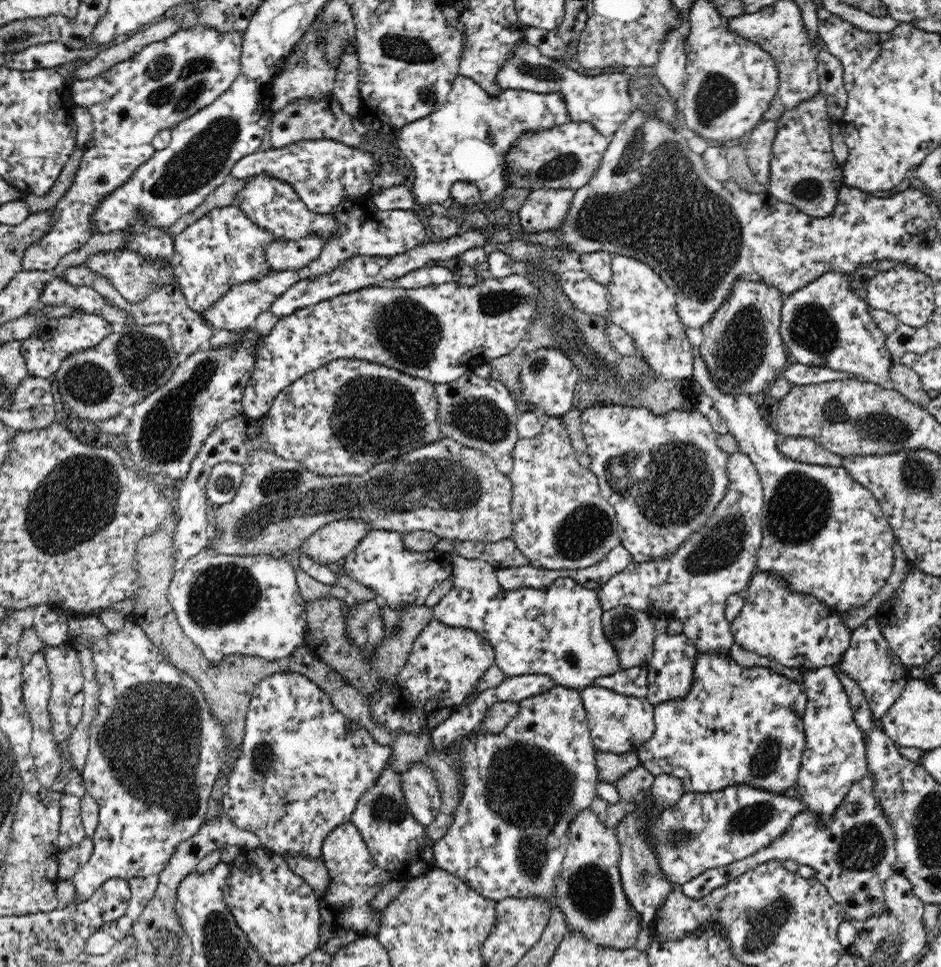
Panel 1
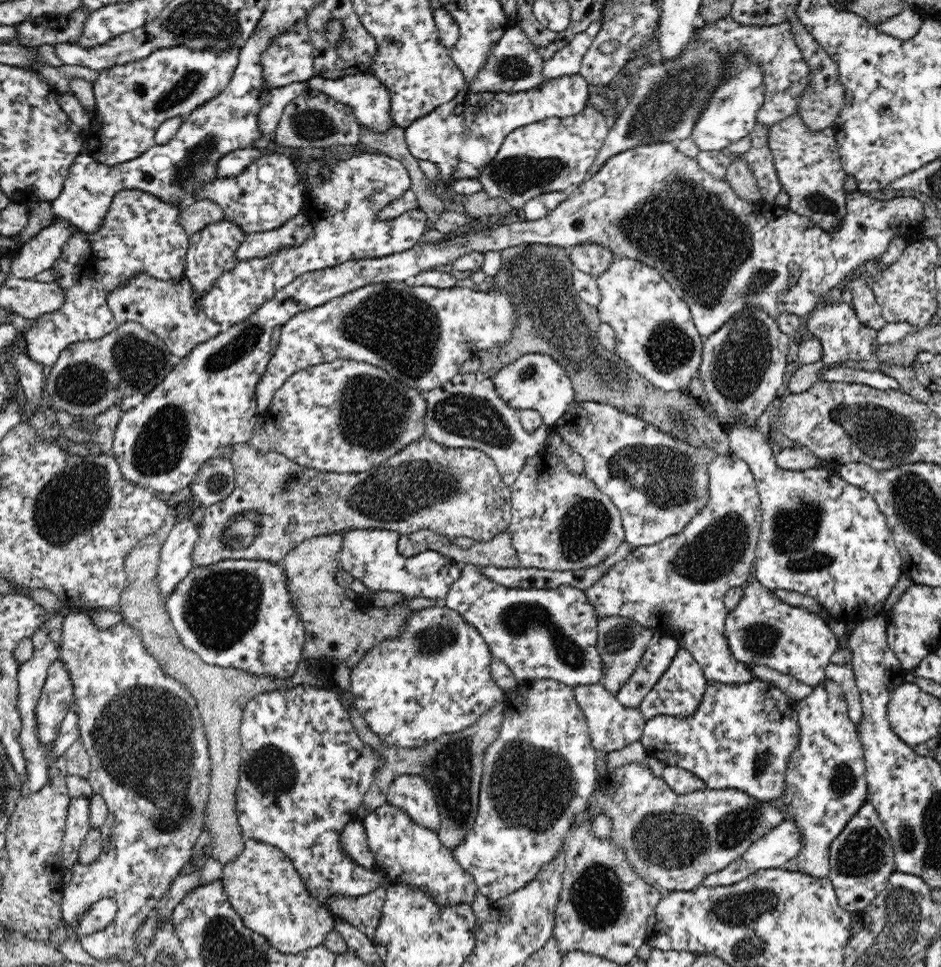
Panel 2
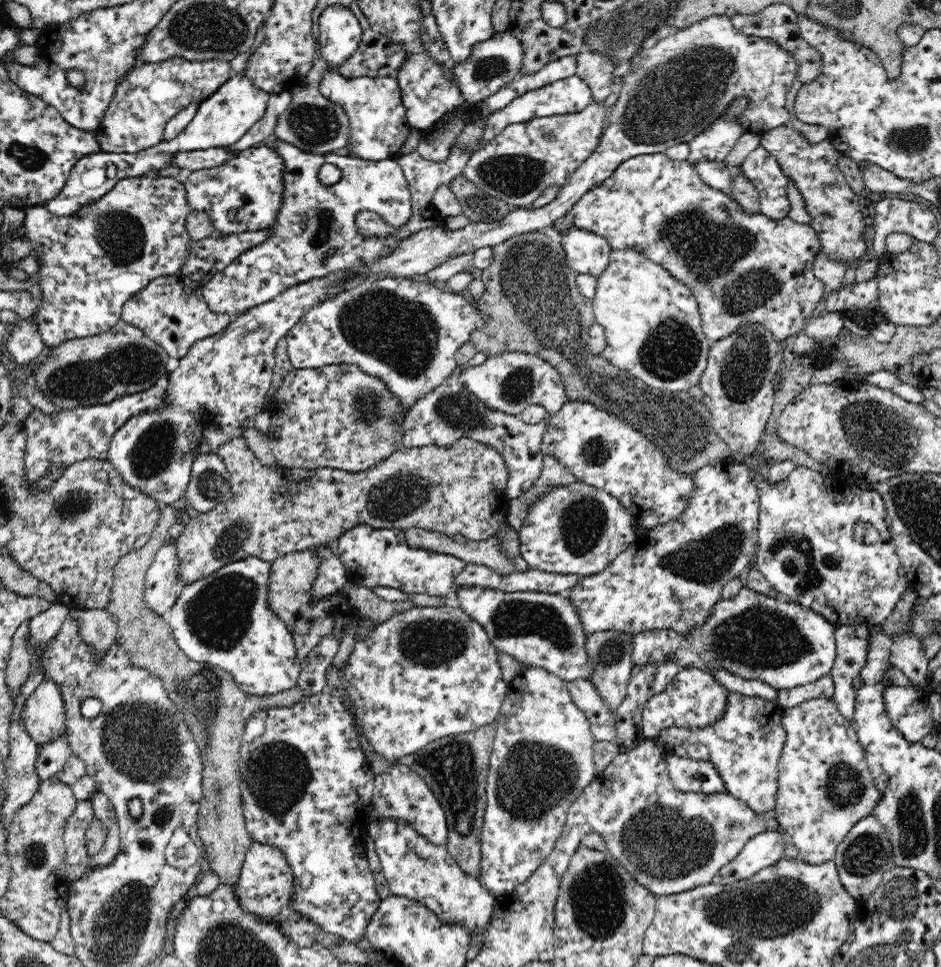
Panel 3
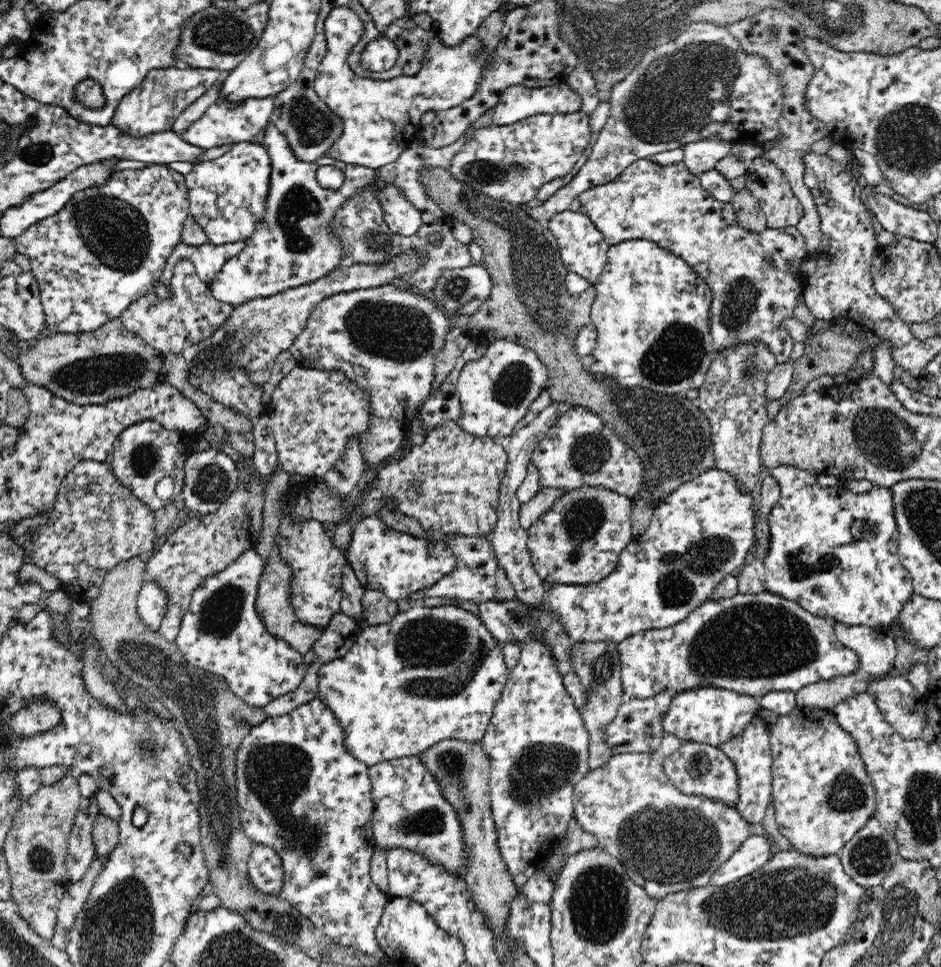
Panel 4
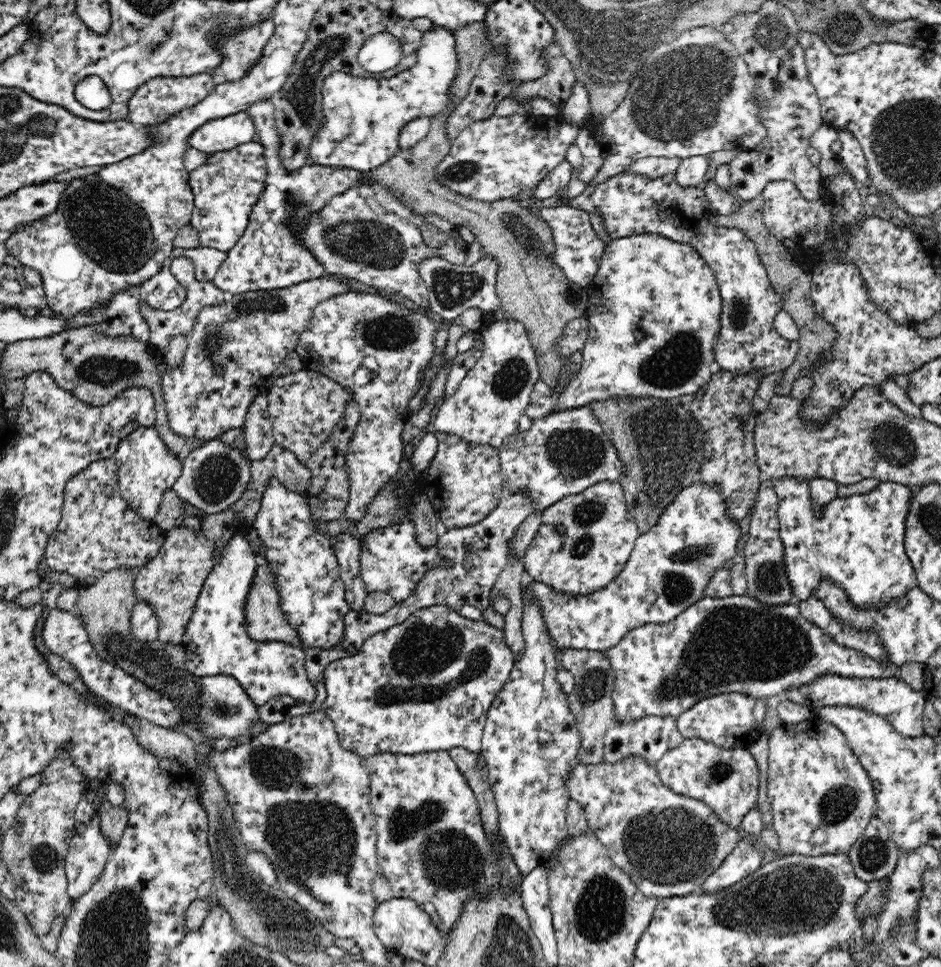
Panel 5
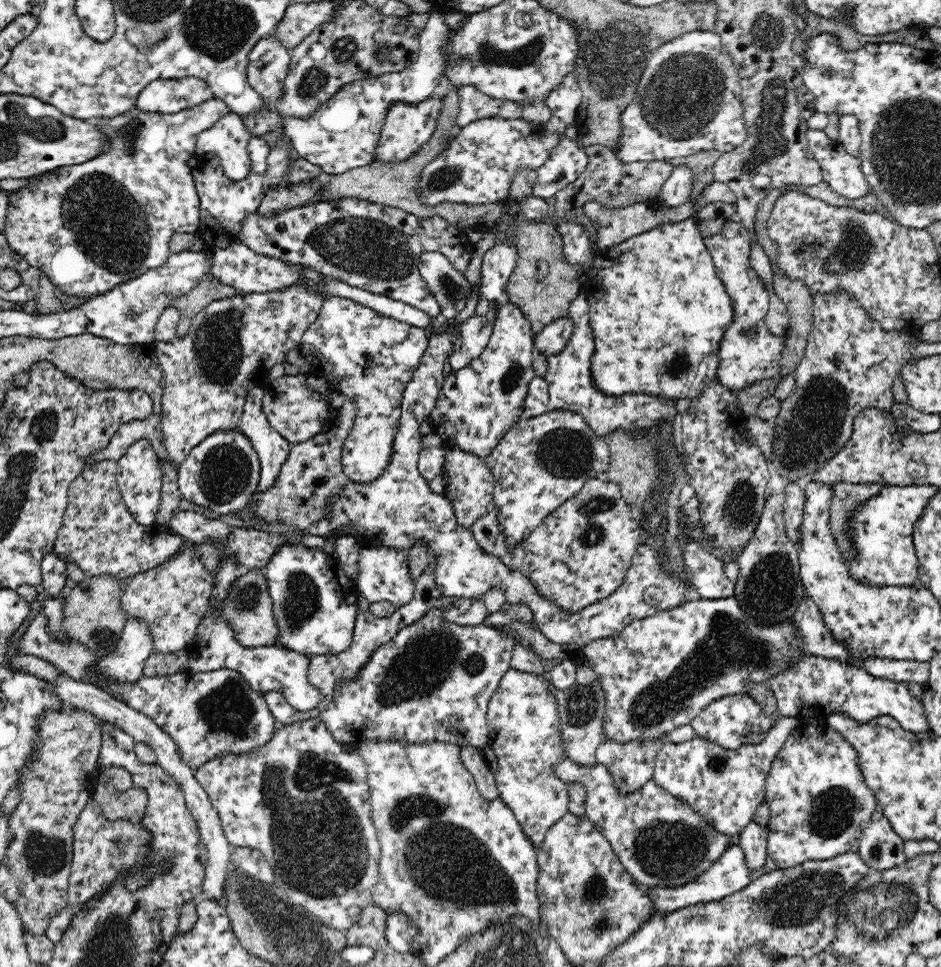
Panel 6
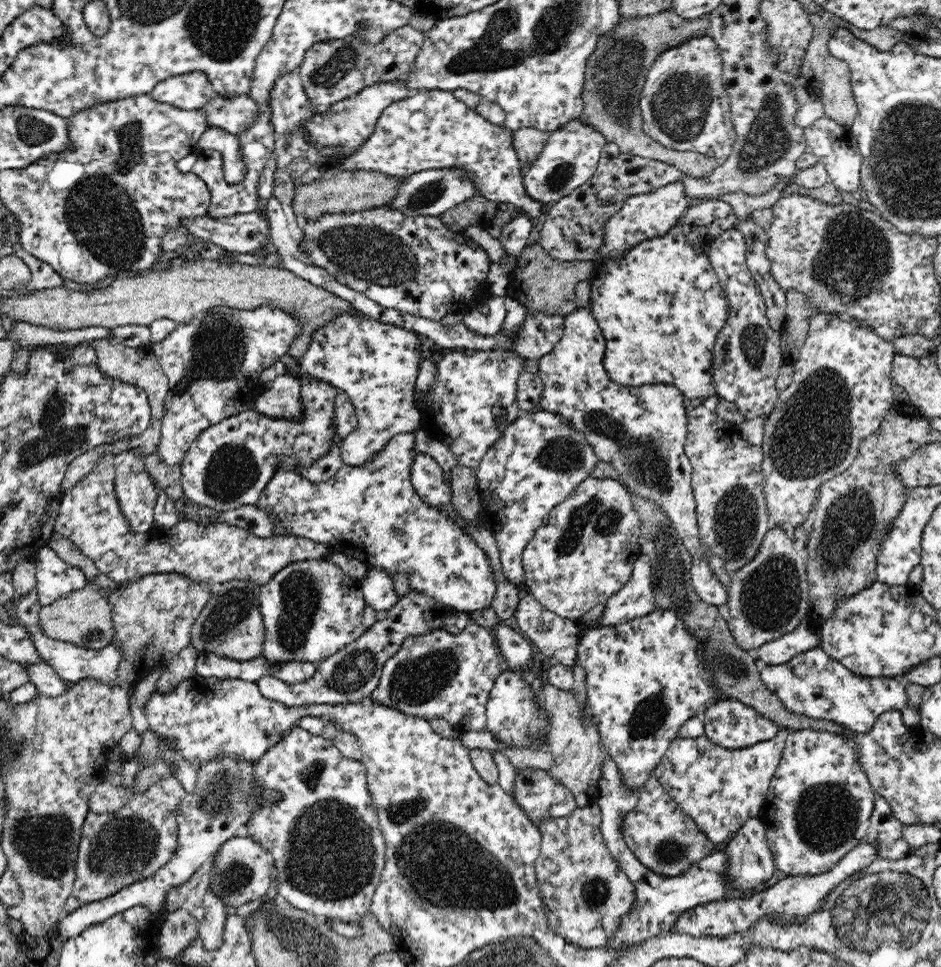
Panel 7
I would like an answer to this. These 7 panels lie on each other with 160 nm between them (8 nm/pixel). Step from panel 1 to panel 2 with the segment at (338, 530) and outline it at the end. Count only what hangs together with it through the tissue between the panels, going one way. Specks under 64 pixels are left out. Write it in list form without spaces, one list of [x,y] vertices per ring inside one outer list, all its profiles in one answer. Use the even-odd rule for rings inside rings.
[[[346,532],[312,536],[284,556],[281,564],[287,576],[289,593],[293,598],[294,610],[302,619],[306,631],[303,648],[304,660],[319,660],[326,665],[329,661],[345,662],[354,670],[364,656],[380,641],[397,639],[405,629],[407,620],[416,612],[407,607],[407,599],[390,606],[363,607],[354,602],[354,596],[334,579],[334,558],[341,551]]]

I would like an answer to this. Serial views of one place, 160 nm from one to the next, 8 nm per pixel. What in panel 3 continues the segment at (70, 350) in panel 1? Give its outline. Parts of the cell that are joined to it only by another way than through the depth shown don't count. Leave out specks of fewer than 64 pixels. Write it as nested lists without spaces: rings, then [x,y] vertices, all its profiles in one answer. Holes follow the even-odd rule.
[[[169,177],[155,179],[126,178],[126,180],[120,180],[106,196],[102,196],[98,202],[90,204],[88,208],[82,208],[78,214],[74,214],[74,216],[70,216],[70,218],[55,216],[42,205],[27,208],[25,218],[22,222],[25,226],[25,236],[27,236],[30,243],[32,243],[33,252],[42,259],[40,268],[37,270],[37,275],[40,279],[39,287],[41,288],[42,304],[39,306],[38,314],[36,314],[36,324],[44,346],[50,350],[56,348],[65,340],[86,338],[108,332],[108,330],[114,328],[116,324],[121,321],[122,306],[124,306],[124,302],[126,302],[129,297],[134,296],[138,290],[142,290],[149,281],[152,281],[155,278],[172,276],[173,274],[180,272],[185,265],[185,262],[188,260],[188,256],[190,256],[190,244],[192,240],[185,227],[190,212],[191,209],[187,202],[185,186],[182,186],[182,184]]]

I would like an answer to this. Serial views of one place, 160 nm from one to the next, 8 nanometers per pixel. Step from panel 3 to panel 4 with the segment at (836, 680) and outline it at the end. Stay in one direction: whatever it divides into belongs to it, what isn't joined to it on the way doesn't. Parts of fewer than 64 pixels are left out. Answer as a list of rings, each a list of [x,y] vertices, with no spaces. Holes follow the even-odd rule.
[[[833,622],[836,638],[858,656],[859,669],[870,675],[894,670],[896,646],[886,626],[845,625]]]

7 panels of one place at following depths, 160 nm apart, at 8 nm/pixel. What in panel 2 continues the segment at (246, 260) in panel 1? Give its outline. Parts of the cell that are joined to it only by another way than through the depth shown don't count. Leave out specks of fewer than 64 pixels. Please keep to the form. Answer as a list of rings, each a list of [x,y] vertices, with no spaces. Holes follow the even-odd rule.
[[[226,219],[204,226],[190,235],[186,261],[184,261],[184,276],[194,294],[202,298],[215,287],[217,280],[225,273],[230,272],[239,262],[238,248],[246,242],[247,233],[238,224],[234,224]]]

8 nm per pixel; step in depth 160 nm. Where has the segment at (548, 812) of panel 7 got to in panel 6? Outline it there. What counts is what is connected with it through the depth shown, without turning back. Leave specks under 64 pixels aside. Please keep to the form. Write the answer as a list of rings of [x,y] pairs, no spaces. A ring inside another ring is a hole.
[[[515,669],[508,670],[500,682],[500,686],[496,690],[495,694],[489,702],[487,710],[487,720],[489,725],[489,730],[491,731],[492,737],[488,742],[488,745],[492,747],[494,751],[494,757],[496,757],[496,770],[492,772],[494,775],[494,780],[496,781],[497,792],[501,800],[508,805],[508,808],[514,813],[516,821],[520,823],[520,829],[524,831],[524,835],[528,837],[528,840],[532,841],[534,849],[538,852],[541,844],[543,843],[544,837],[548,832],[548,829],[557,821],[560,820],[566,813],[568,813],[568,802],[569,795],[567,790],[567,784],[561,781],[559,777],[555,775],[555,766],[560,764],[564,759],[567,758],[565,755],[565,750],[563,747],[562,735],[560,735],[560,713],[559,706],[556,701],[555,689],[553,688],[551,681],[549,680],[550,672],[548,670],[542,670],[540,675],[536,673],[522,672]]]

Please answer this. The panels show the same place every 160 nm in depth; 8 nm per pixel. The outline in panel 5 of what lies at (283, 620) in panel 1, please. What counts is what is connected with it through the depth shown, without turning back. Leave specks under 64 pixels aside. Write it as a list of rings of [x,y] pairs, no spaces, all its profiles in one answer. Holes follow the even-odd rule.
[[[234,535],[217,558],[215,567],[204,580],[198,593],[192,616],[190,616],[180,642],[180,646],[184,649],[186,669],[196,678],[232,676],[244,688],[247,696],[258,708],[266,704],[268,700],[284,695],[290,696],[296,701],[312,702],[316,698],[316,690],[305,670],[304,651],[275,640],[264,640],[264,642],[254,640],[248,634],[245,606],[255,570],[258,568],[256,556],[256,550],[253,549],[251,542],[245,536]]]

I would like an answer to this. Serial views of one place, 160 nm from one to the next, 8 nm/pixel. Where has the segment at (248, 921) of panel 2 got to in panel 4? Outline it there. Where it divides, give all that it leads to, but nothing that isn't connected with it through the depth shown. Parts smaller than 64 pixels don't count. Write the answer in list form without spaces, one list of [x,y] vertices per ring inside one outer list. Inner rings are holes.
[[[255,843],[247,862],[248,879],[256,889],[280,896],[284,884],[283,862],[270,846]]]

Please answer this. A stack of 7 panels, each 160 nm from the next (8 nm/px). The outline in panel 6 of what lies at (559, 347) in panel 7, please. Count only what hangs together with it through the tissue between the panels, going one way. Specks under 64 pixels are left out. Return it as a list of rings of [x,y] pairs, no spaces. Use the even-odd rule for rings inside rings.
[[[583,292],[572,300],[568,318],[574,321],[575,331],[564,350],[547,358],[547,372],[544,376],[549,386],[549,407],[576,412],[585,418],[588,426],[598,436],[608,437],[612,430],[648,430],[660,422],[672,420],[678,412],[674,409],[676,399],[653,397],[646,394],[606,396],[594,387],[590,375],[590,358],[594,354],[594,335],[590,328],[589,309],[591,303]],[[690,539],[683,548],[686,569],[691,574],[691,586],[696,597],[716,600],[735,596],[735,582],[724,572],[725,559],[719,558],[696,539]]]

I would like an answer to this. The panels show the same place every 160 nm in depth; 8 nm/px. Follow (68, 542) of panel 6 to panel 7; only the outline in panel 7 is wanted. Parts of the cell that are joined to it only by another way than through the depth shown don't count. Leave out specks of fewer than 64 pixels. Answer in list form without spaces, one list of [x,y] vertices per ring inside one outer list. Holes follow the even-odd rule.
[[[112,454],[101,456],[89,474],[66,490],[54,527],[88,556],[98,571],[112,580],[125,584],[158,572],[179,572],[194,582],[210,585],[241,578],[261,586],[290,562],[324,558],[330,552],[327,544],[297,534],[274,534],[264,538],[228,523],[203,521],[199,517],[180,521],[172,528],[155,525],[146,532],[131,532],[114,488],[114,457]]]

